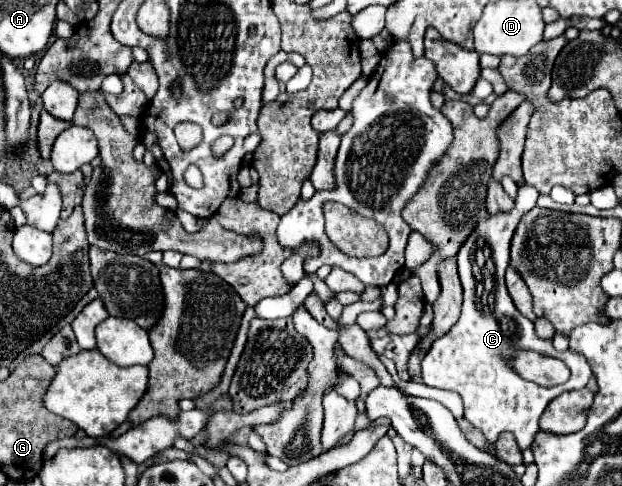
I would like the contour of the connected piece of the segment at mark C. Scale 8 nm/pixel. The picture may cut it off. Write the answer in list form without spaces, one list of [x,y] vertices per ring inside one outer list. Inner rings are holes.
[[[519,185],[515,205],[511,211],[487,215],[477,223],[473,235],[465,239],[461,251],[457,253],[459,261],[459,277],[463,285],[463,311],[455,327],[439,337],[433,347],[427,351],[425,359],[421,361],[421,379],[429,387],[449,389],[461,395],[465,407],[465,419],[479,427],[487,439],[487,451],[495,457],[495,441],[503,431],[511,431],[517,437],[519,445],[531,445],[533,437],[539,429],[539,415],[545,407],[561,393],[571,389],[583,389],[593,371],[587,359],[581,353],[557,351],[549,339],[541,339],[535,333],[533,321],[523,317],[505,287],[505,269],[509,267],[509,243],[517,229],[521,217],[535,207],[539,191],[531,185]],[[517,349],[533,349],[543,355],[551,355],[561,359],[569,369],[571,377],[567,383],[557,387],[541,387],[537,383],[521,379],[511,365],[507,363],[509,357],[515,355]]]

